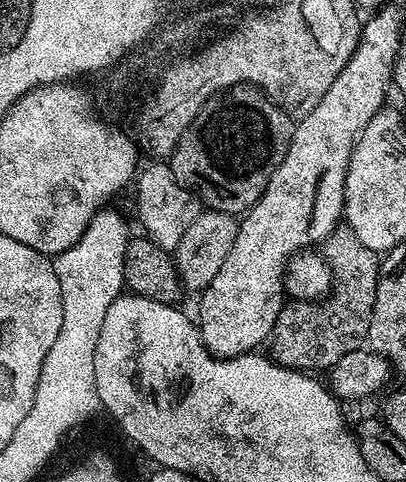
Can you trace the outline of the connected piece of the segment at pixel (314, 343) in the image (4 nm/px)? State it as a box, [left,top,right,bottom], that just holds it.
[270,225,381,373]

